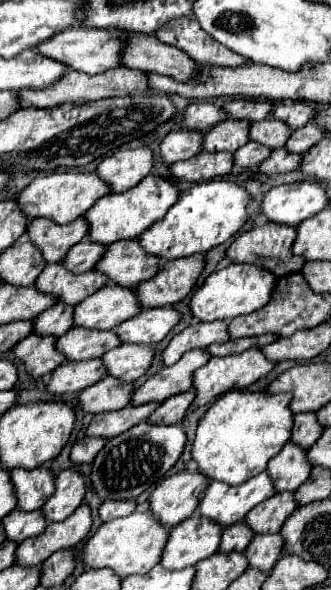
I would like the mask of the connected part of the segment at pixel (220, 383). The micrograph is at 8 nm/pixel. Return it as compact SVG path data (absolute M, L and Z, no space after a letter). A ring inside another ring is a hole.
M247 349L241 355L233 355L233 357L213 357L209 359L207 365L199 367L193 373L193 391L195 391L195 399L191 403L189 409L197 409L213 399L217 399L219 395L227 393L227 391L235 391L235 389L247 389L251 383L255 383L257 379L265 377L271 369L275 367L273 361L267 361L263 357L263 353L259 349Z

